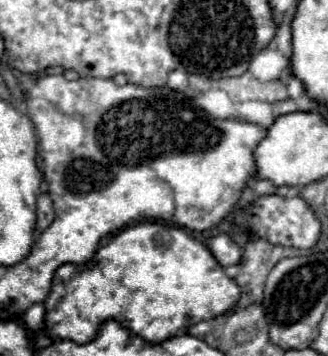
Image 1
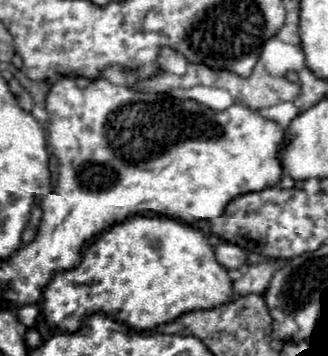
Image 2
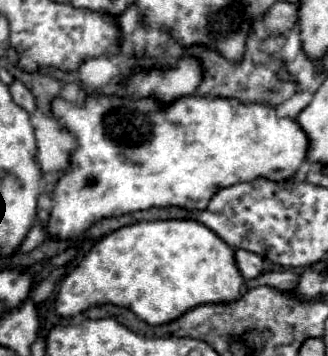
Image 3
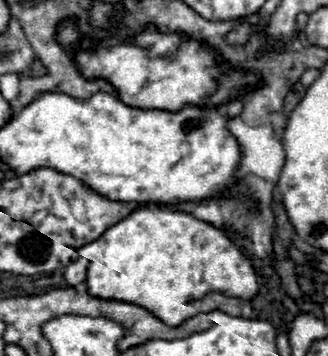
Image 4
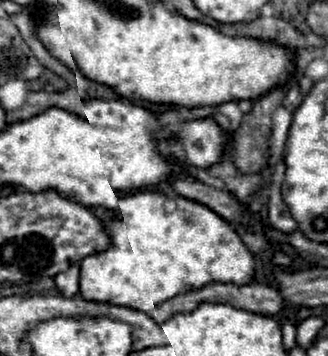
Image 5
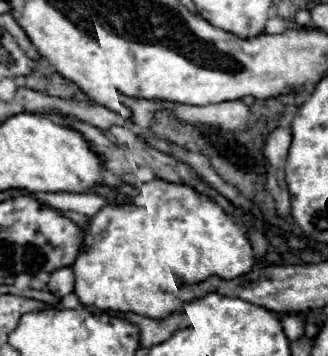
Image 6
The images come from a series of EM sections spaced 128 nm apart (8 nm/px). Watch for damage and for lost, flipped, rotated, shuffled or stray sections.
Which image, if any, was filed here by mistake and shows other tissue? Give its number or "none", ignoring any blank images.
none

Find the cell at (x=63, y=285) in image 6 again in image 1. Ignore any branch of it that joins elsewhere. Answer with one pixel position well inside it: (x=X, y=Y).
(x=226, y=252)

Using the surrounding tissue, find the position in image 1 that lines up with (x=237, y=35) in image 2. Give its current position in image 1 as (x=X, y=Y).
(x=229, y=34)

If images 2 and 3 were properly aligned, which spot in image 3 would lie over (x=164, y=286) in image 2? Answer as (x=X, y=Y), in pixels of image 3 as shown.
(x=172, y=287)

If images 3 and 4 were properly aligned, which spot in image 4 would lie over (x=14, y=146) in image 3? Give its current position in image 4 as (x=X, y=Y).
(x=306, y=143)

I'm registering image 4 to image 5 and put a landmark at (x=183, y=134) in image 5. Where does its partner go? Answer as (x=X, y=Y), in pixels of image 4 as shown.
(x=180, y=141)

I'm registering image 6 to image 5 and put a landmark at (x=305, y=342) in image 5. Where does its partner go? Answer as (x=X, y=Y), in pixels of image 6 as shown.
(x=306, y=340)

